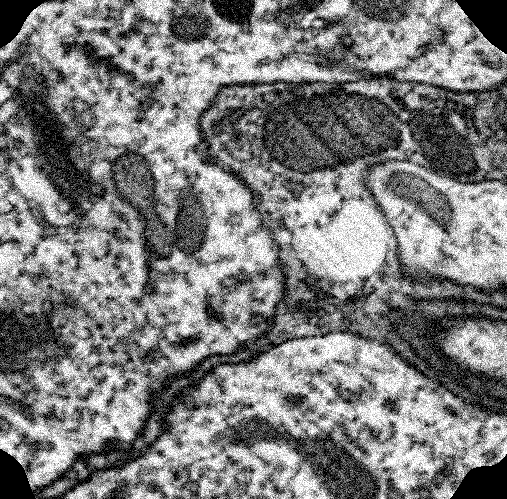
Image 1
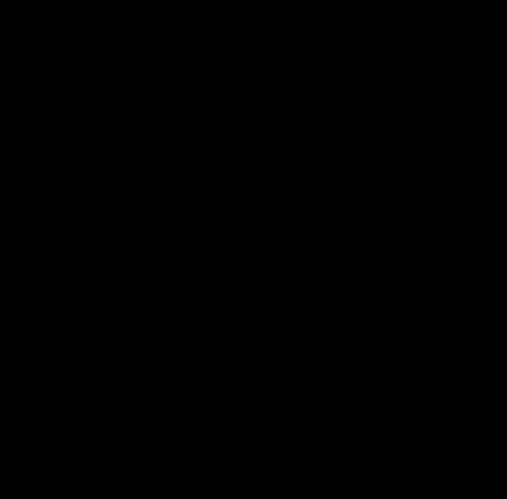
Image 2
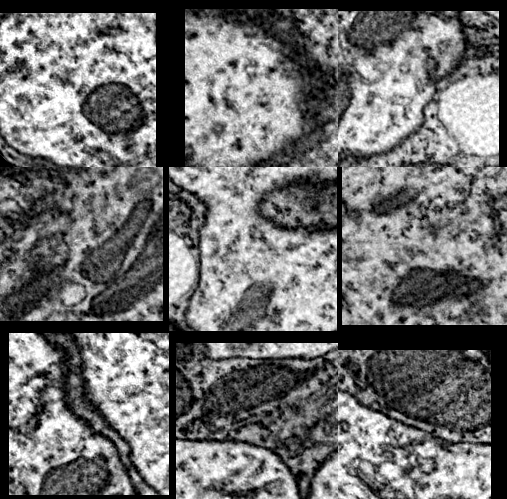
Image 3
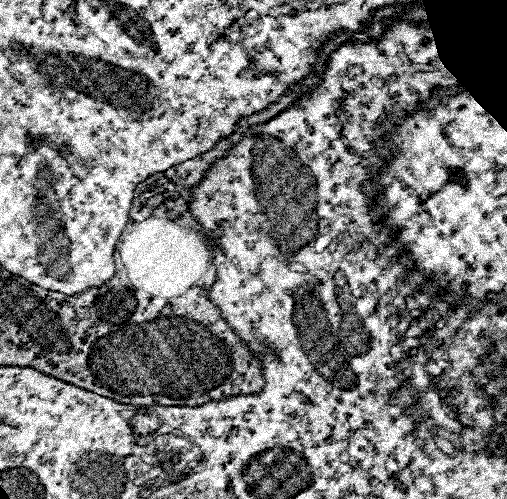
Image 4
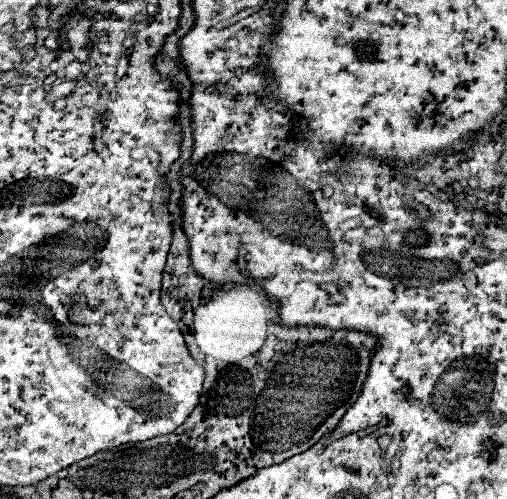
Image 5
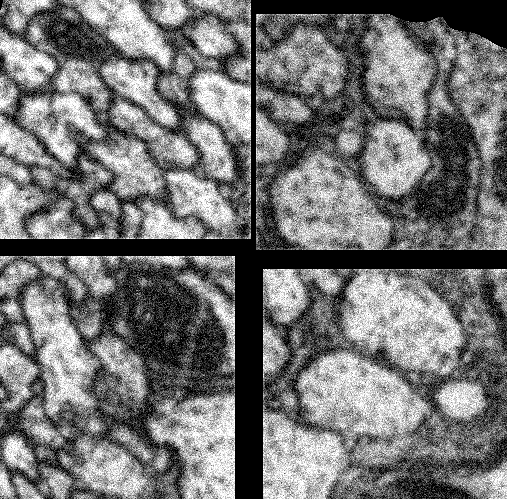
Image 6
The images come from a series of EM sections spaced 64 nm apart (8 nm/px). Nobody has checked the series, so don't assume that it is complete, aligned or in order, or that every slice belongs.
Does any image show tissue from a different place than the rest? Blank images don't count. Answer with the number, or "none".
6

